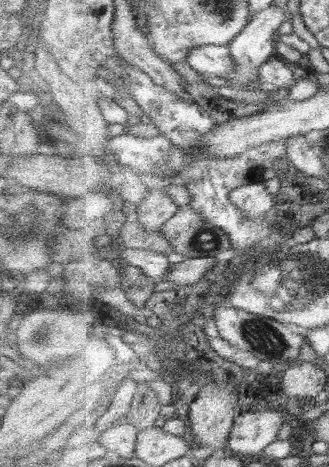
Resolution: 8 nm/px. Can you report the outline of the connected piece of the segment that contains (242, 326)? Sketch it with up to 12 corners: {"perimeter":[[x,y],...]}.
{"perimeter":[[220,307],[220,338],[264,361],[298,362],[303,331]]}

